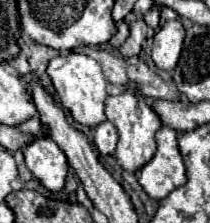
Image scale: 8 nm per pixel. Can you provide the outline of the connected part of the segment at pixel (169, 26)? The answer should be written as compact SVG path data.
M179 19L167 21L155 35L153 43L153 61L159 69L171 71L177 65L177 59L183 49L185 27Z

